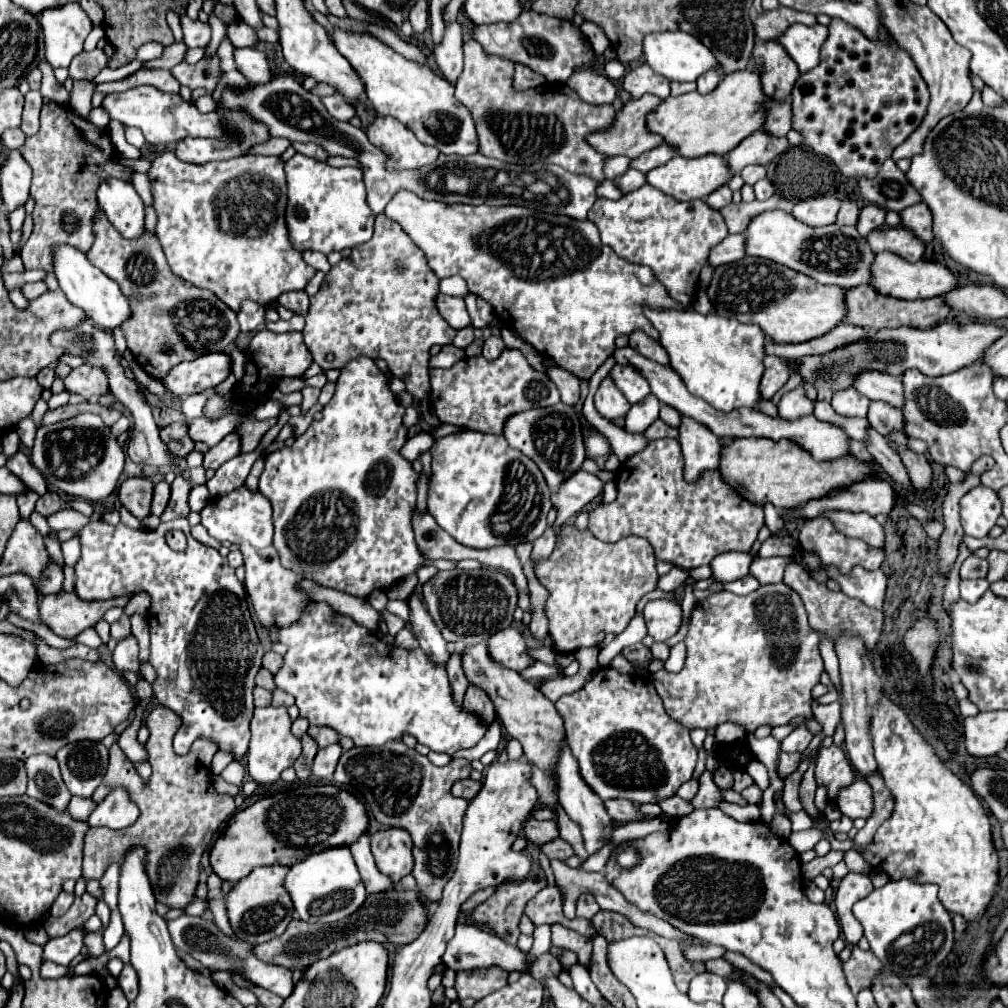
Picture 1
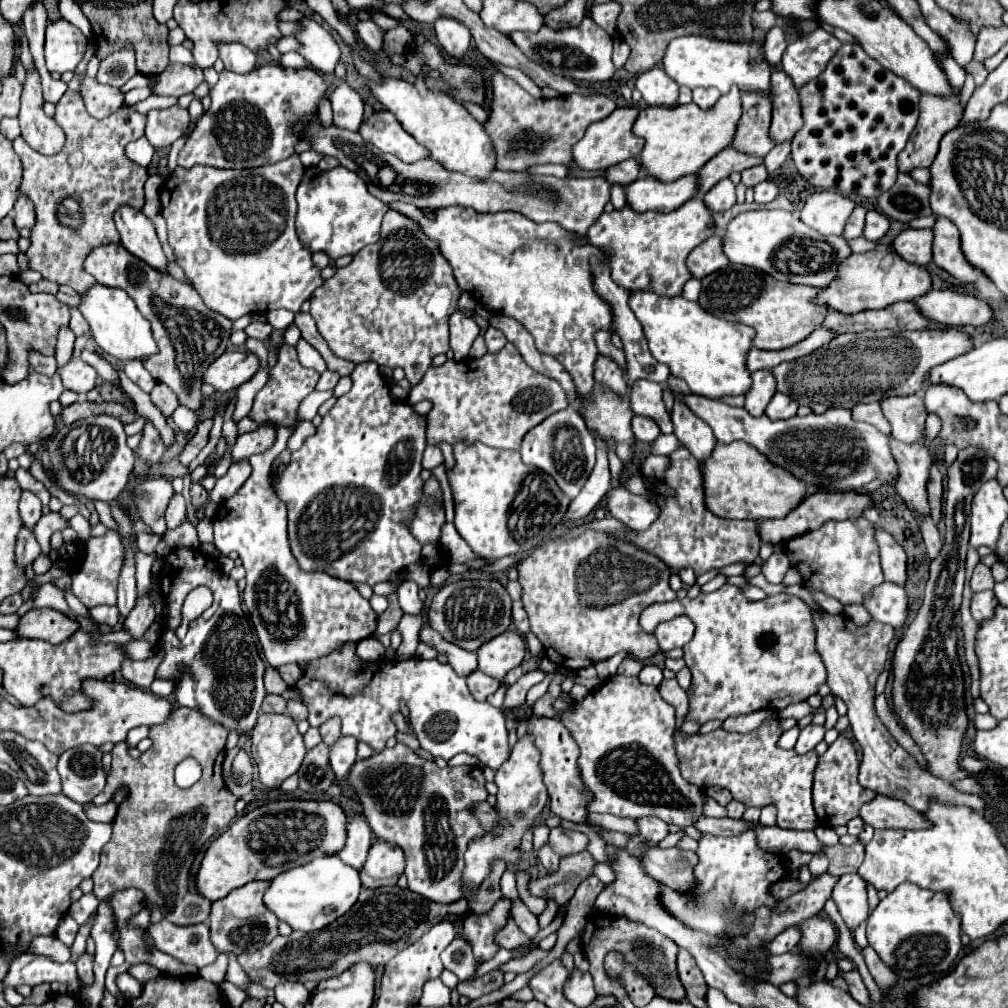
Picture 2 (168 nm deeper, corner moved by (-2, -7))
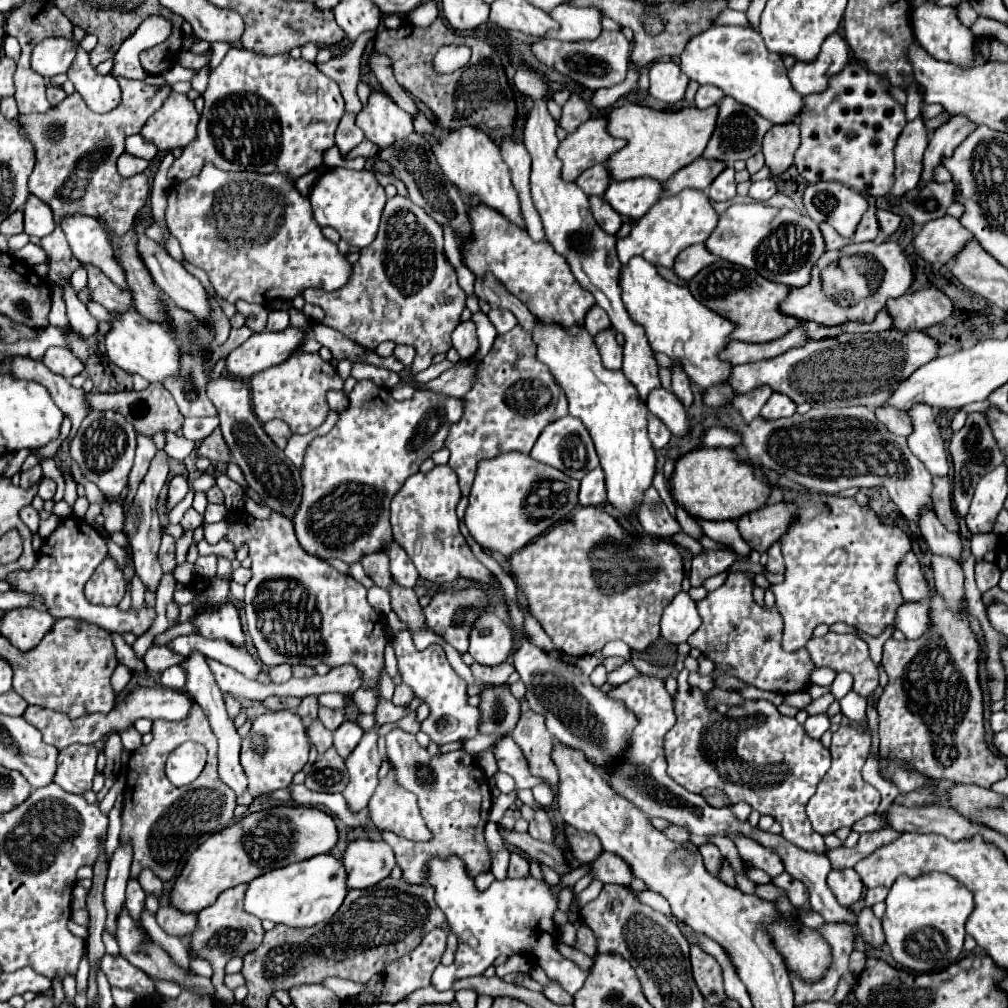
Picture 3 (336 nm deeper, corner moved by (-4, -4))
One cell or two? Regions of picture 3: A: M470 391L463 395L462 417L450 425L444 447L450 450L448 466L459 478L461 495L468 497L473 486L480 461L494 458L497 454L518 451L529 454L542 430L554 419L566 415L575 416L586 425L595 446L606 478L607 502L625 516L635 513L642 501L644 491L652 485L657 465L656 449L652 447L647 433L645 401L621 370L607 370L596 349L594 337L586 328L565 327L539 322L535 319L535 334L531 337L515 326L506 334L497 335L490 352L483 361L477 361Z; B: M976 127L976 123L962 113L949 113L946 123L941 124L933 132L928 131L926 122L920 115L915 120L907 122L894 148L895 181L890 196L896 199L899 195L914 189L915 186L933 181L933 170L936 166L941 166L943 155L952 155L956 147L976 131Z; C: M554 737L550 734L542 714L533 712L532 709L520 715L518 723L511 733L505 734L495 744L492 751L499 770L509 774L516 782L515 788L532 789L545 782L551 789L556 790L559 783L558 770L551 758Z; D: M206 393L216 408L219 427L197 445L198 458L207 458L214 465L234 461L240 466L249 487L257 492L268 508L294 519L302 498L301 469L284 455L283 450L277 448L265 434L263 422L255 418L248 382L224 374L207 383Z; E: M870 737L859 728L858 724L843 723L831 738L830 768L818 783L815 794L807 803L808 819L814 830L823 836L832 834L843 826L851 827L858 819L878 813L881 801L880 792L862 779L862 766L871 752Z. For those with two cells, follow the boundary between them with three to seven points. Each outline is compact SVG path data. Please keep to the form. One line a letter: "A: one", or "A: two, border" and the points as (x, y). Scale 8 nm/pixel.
A: two, border (533, 337), (532, 340), (536, 346), (536, 356), (546, 366), (567, 399), (569, 414)
B: two, border (932, 132), (923, 154), (919, 184)
C: two, border (509, 734), (521, 750), (526, 769), (544, 781)
D: two, border (219, 426), (223, 439), (229, 449), (231, 460)
E: one

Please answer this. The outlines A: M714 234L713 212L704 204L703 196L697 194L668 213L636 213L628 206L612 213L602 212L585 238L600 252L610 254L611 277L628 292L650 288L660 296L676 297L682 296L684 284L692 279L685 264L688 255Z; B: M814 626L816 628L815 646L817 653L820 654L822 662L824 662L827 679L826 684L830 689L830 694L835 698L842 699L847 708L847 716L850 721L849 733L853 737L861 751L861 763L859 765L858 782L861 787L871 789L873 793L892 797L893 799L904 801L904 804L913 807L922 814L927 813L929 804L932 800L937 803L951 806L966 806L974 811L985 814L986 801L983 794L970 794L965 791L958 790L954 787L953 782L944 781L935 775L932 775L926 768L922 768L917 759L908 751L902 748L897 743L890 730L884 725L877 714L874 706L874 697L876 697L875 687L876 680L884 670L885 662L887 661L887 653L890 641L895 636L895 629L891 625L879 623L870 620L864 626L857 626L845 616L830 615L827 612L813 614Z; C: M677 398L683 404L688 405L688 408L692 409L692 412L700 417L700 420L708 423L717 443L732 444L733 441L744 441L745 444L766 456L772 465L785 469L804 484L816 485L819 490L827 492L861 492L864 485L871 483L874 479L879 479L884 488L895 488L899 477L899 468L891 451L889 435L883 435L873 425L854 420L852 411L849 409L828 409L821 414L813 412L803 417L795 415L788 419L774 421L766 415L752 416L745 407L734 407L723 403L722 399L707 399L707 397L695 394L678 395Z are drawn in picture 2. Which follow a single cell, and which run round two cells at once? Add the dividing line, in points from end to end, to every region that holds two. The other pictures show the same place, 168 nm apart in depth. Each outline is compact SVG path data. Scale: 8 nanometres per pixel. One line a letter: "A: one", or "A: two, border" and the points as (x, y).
A: one
B: one
C: one

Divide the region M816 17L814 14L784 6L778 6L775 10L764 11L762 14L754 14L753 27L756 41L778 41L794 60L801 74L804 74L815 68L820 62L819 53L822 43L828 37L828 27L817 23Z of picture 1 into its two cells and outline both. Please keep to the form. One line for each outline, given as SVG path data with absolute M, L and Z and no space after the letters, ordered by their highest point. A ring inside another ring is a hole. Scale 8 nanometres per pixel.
M784 6L764 11L762 14L754 14L753 27L756 41L777 41L778 37L789 29L789 26L795 23L811 26L817 24L816 17L814 14Z
M795 23L778 37L777 41L794 60L801 74L812 70L820 62L822 43L828 37L828 27L822 24L811 26Z

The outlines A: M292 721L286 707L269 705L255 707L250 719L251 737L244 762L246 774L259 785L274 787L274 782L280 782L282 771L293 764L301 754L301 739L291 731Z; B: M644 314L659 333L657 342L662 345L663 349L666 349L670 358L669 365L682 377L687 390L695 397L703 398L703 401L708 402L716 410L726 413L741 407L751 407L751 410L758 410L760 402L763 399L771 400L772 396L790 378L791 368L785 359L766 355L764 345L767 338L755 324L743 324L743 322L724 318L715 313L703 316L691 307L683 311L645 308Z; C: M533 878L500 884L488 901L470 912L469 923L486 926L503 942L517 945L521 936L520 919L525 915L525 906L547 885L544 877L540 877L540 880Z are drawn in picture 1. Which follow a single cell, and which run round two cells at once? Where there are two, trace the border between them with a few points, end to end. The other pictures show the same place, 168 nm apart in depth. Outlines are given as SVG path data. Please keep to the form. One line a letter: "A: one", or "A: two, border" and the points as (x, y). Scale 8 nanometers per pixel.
A: one
B: two, border (767, 355), (762, 360), (764, 369), (758, 387), (758, 391), (763, 398)
C: one

